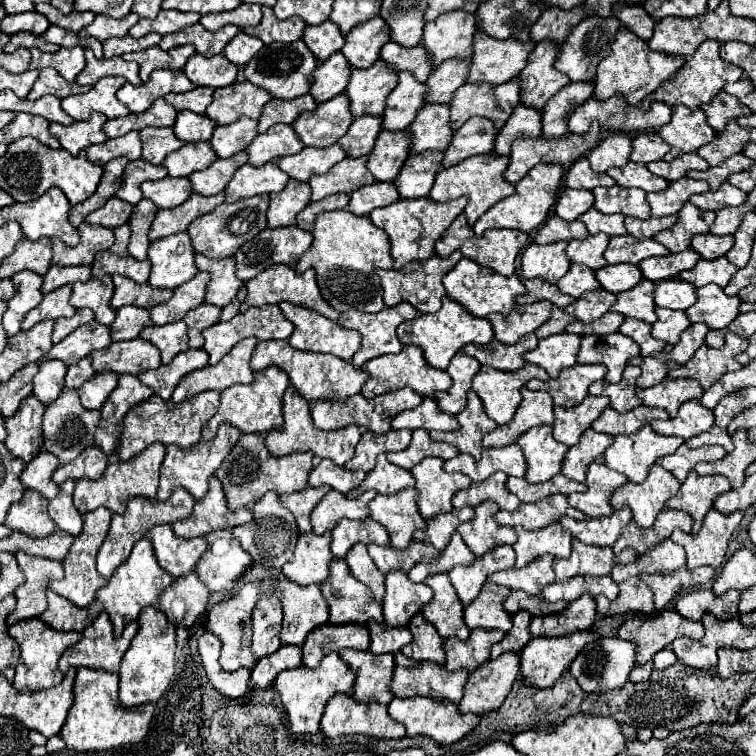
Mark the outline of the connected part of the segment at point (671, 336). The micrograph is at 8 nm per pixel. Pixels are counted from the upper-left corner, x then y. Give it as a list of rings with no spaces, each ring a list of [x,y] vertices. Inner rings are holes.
[[[657,308],[657,322],[651,326],[651,336],[657,340],[663,340],[665,344],[675,346],[683,334],[691,326],[689,318],[681,310],[667,310],[667,308]]]

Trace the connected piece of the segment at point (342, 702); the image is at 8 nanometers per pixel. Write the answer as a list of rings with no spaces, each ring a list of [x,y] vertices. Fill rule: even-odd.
[[[335,694],[325,706],[321,718],[323,734],[365,734],[373,738],[403,738],[405,730],[389,718],[387,706],[375,702],[357,702],[353,696]]]

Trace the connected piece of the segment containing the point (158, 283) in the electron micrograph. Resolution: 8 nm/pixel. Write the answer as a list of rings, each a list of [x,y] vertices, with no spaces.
[[[185,232],[173,234],[171,238],[161,238],[159,242],[151,242],[149,246],[149,260],[151,260],[149,284],[153,288],[175,290],[183,282],[191,280],[197,274],[193,256],[195,252]]]

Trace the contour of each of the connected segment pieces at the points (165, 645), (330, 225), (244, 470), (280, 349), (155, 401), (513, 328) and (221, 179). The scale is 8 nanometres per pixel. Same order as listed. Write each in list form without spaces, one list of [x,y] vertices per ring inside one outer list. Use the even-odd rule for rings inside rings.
[[[147,606],[139,614],[139,630],[123,656],[119,670],[119,702],[125,708],[133,708],[147,702],[157,702],[169,688],[175,676],[175,628],[167,622],[161,610]]]
[[[349,210],[321,212],[315,220],[313,244],[295,266],[297,272],[305,272],[307,268],[315,270],[321,296],[333,310],[381,312],[385,308],[383,288],[375,270],[393,268],[393,258],[389,256],[387,234],[373,226],[367,216],[351,216]]]
[[[243,434],[241,442],[237,442],[233,446],[231,454],[225,458],[223,466],[215,472],[215,476],[223,484],[229,508],[237,510],[241,506],[251,508],[259,498],[265,496],[265,492],[287,494],[287,492],[305,490],[309,486],[309,472],[311,470],[313,470],[313,454],[311,452],[299,452],[299,454],[275,458],[265,448],[263,436]]]
[[[267,340],[259,342],[253,358],[251,358],[251,370],[257,374],[269,366],[277,366],[283,372],[287,372],[291,386],[295,392],[305,398],[309,404],[317,400],[335,400],[335,402],[345,402],[347,398],[355,396],[361,392],[361,386],[367,382],[369,374],[365,370],[355,370],[351,362],[339,360],[331,354],[319,354],[319,352],[303,352],[293,346],[289,346],[287,340]]]
[[[201,392],[193,398],[187,398],[187,402],[175,404],[175,402],[163,402],[157,394],[153,394],[149,400],[137,404],[131,408],[131,412],[123,420],[123,434],[121,434],[121,450],[117,450],[117,458],[121,462],[129,462],[137,454],[141,454],[149,444],[163,444],[163,446],[179,446],[189,448],[201,440],[201,428],[209,422],[211,416],[215,416],[215,410],[219,410],[219,392]]]
[[[535,302],[535,304],[527,304],[527,306],[519,306],[507,314],[491,314],[487,316],[487,320],[491,322],[493,330],[495,330],[495,338],[499,342],[505,344],[515,344],[519,342],[519,338],[523,338],[525,334],[535,332],[541,324],[545,324],[551,316],[551,302]]]
[[[239,152],[239,154],[225,158],[225,160],[217,158],[207,170],[201,170],[201,172],[195,172],[189,176],[191,192],[201,194],[201,196],[215,196],[215,194],[223,192],[227,182],[235,174],[235,170],[241,168],[243,164],[247,164],[245,152]]]

